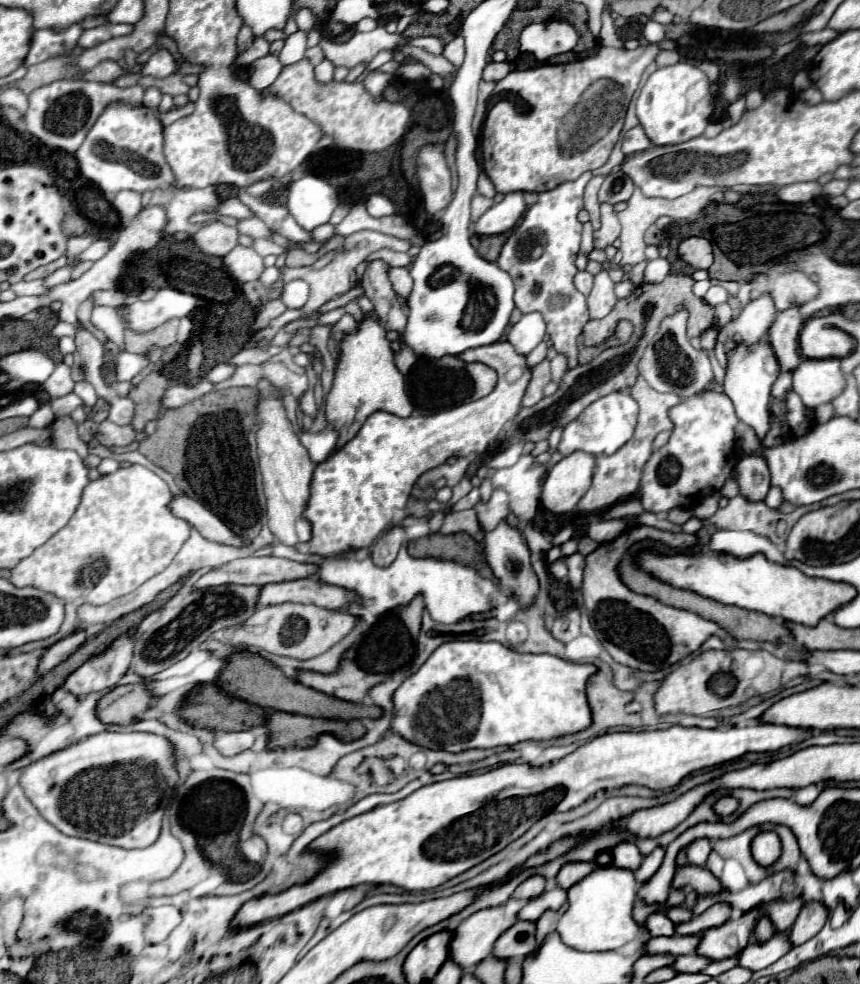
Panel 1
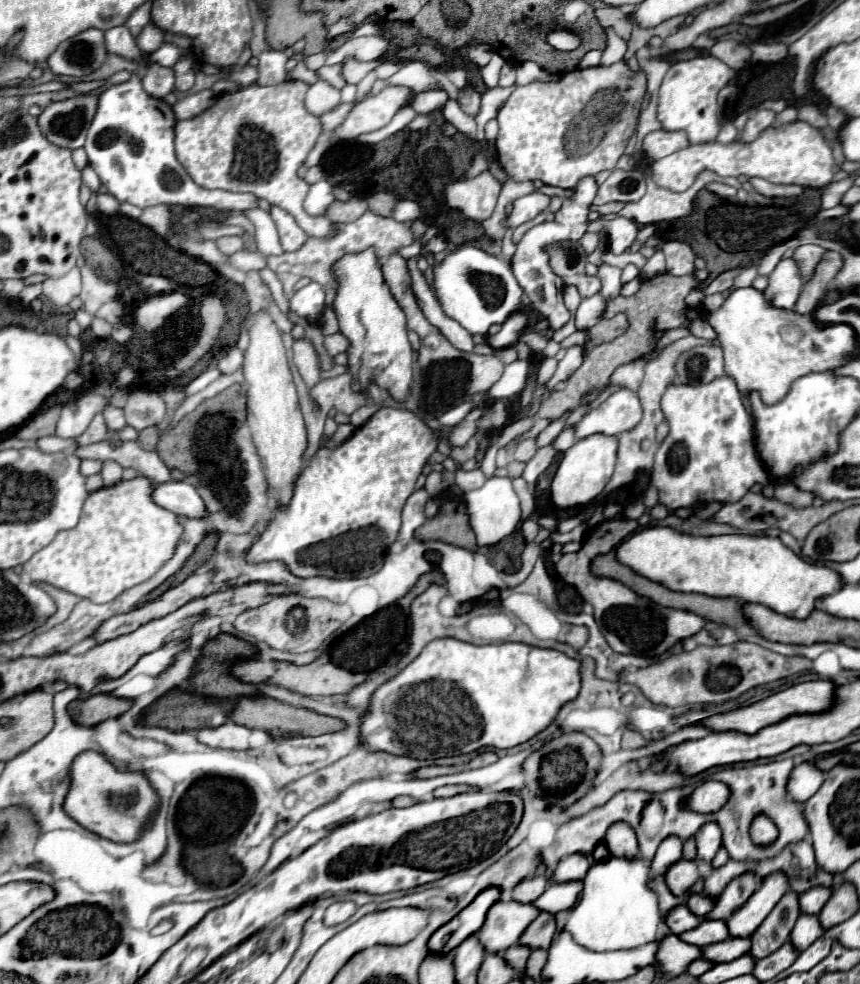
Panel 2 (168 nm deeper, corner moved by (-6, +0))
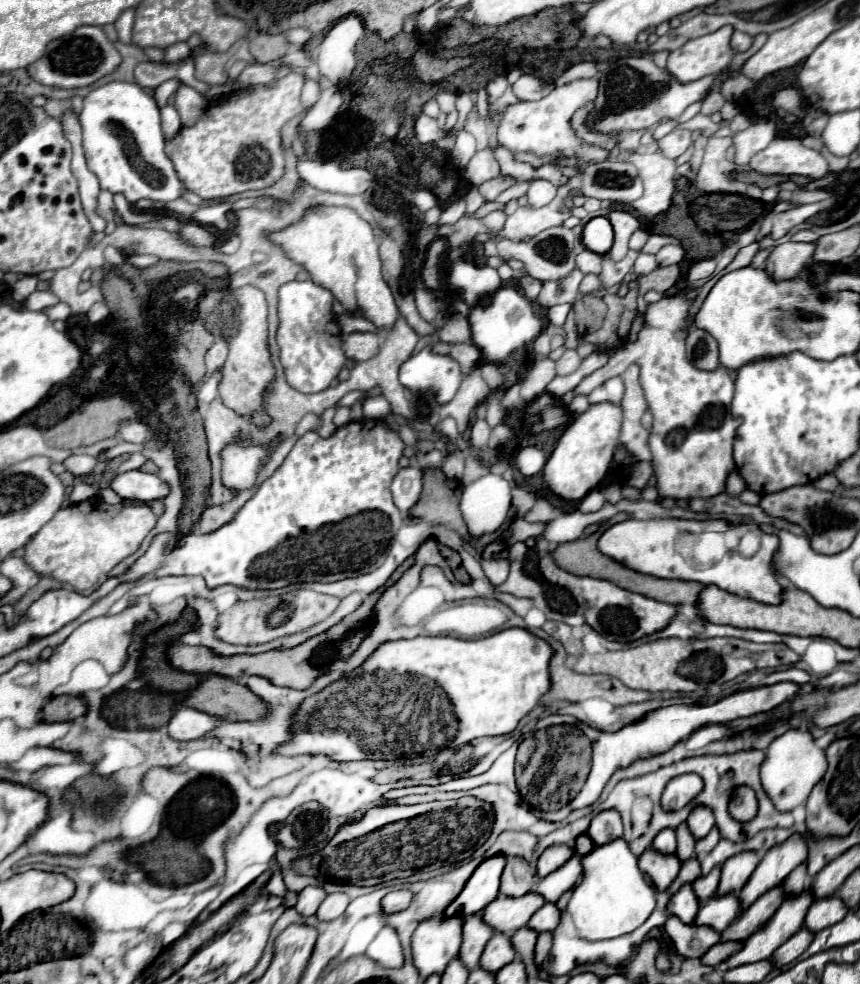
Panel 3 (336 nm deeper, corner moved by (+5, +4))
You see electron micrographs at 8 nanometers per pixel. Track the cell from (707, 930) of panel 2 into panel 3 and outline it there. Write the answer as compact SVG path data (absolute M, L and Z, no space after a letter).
M730 892L724 896L712 896L708 902L704 902L700 906L700 912L698 912L694 924L710 926L710 928L722 932L732 924L734 918L740 916L740 912L742 912L742 906L740 906L738 894Z

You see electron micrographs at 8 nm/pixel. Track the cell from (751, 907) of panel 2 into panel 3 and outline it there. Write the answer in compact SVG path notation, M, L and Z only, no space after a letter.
M792 834L782 844L772 846L766 852L766 856L760 860L756 870L752 872L746 886L738 894L742 908L748 908L764 892L768 892L770 888L784 882L784 878L796 866L800 866L806 860L806 856L808 856L808 844L802 834Z

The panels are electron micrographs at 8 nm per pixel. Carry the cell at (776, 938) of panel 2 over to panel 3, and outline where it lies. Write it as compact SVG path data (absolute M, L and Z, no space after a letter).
M804 862L800 866L796 866L784 880L784 888L786 888L786 894L800 894L804 888L806 888L806 882L808 882L808 872L806 872L806 866Z

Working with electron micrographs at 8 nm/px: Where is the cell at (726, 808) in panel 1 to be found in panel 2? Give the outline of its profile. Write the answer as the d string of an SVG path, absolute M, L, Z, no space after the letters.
M705 782L689 796L687 808L695 812L715 812L727 804L727 798L731 798L731 790L727 790L727 784Z

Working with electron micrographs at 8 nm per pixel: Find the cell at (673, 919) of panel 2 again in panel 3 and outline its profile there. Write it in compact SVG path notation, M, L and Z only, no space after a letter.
M684 884L670 900L668 904L668 912L678 916L682 922L686 924L692 924L696 914L700 910L700 900L696 898L694 890L692 890L692 884Z

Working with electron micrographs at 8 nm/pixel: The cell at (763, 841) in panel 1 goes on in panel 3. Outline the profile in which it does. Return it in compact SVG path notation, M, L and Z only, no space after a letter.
M738 786L730 796L730 814L738 822L748 822L758 812L758 802L750 786Z

